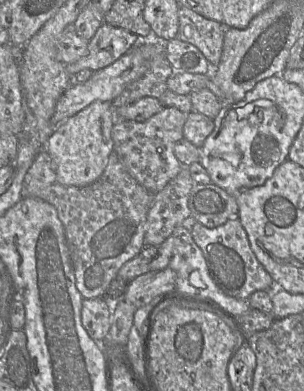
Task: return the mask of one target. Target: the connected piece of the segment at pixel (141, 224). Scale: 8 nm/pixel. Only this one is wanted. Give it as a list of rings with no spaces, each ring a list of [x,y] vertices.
[[[46,150],[40,151],[24,177],[22,198],[39,198],[53,205],[63,224],[66,242],[74,269],[75,285],[84,299],[102,298],[119,269],[140,254],[145,245],[147,214],[154,194],[139,184],[127,171],[118,155],[112,151],[103,174],[84,187],[66,186],[58,182],[53,161]]]

